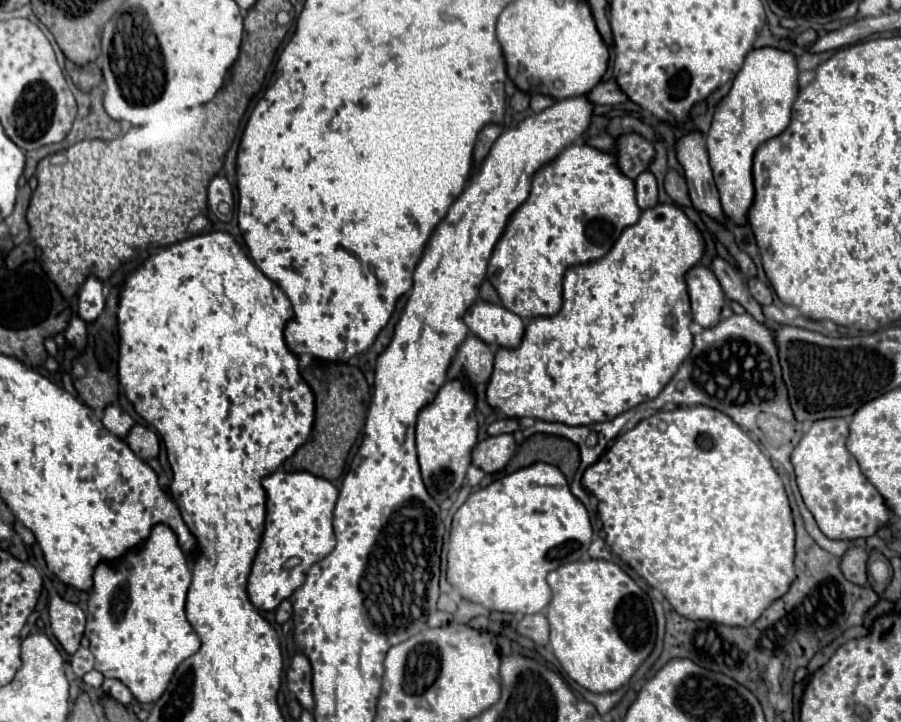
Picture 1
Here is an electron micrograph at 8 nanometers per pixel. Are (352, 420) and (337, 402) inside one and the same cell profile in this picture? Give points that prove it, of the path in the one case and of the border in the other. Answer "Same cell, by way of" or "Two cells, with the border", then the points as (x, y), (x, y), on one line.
Same cell, by way of (345, 412)

